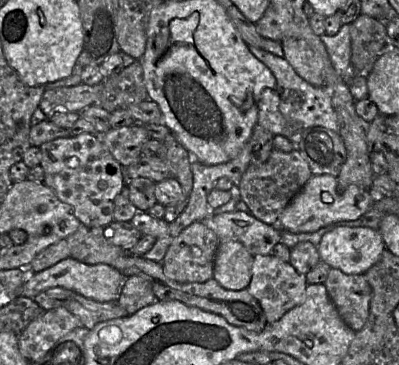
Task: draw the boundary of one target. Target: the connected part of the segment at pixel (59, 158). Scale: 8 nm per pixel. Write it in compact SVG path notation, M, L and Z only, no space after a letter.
M84 133L75 137L51 140L39 146L41 151L40 166L44 171L44 184L50 187L59 200L71 205L74 216L87 227L106 227L114 221L115 198L127 185L125 170L112 156L96 133Z

